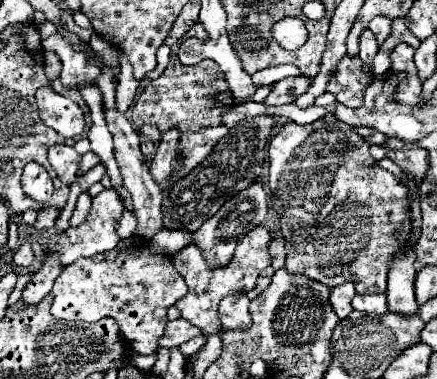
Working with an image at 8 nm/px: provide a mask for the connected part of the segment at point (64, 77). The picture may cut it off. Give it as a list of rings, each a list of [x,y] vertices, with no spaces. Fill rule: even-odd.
[[[59,33],[45,37],[43,49],[53,51],[61,59],[63,71],[59,79],[67,89],[73,89],[79,85],[95,85],[95,81],[101,77],[101,69],[91,61],[89,53],[73,49],[69,39]]]

